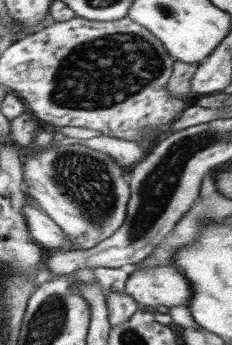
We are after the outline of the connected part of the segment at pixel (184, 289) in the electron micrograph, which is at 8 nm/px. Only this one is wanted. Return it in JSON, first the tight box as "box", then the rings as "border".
{"box":[125,266,193,310],"border":[[[170,266],[143,267],[138,272],[129,273],[125,293],[149,310],[156,305],[186,306],[193,294],[188,279]]]}

